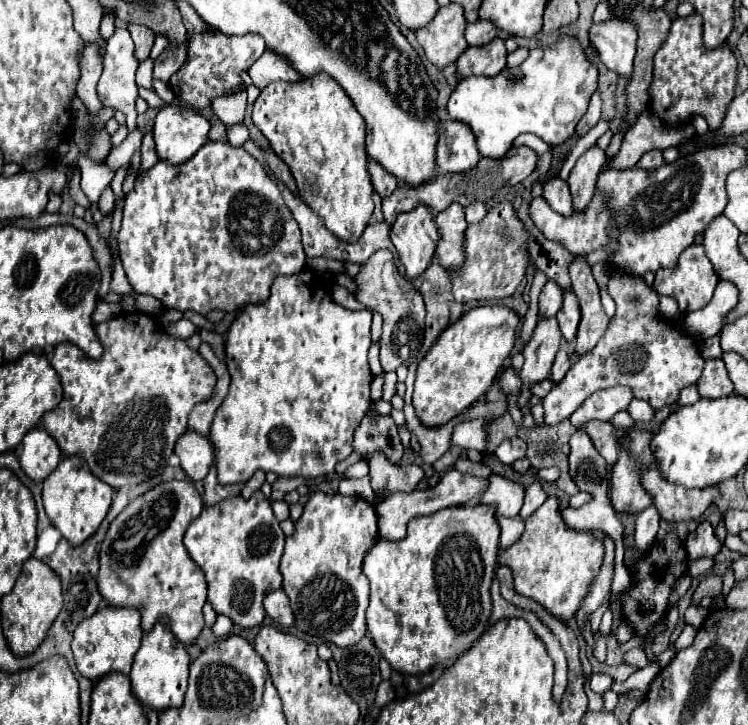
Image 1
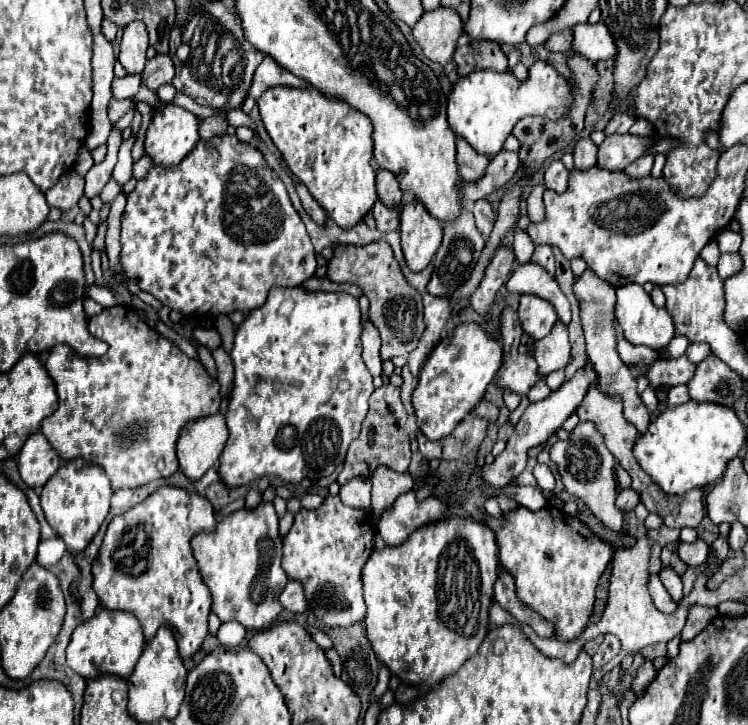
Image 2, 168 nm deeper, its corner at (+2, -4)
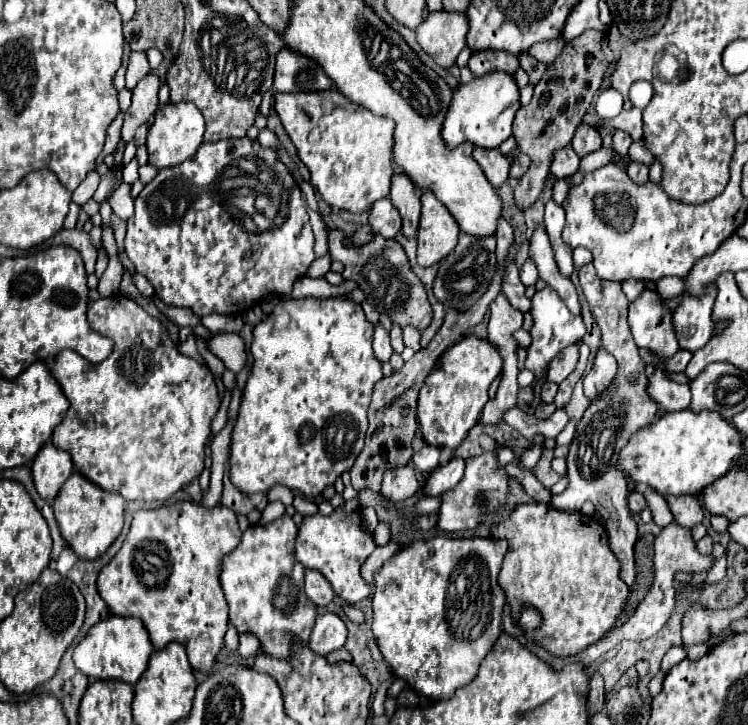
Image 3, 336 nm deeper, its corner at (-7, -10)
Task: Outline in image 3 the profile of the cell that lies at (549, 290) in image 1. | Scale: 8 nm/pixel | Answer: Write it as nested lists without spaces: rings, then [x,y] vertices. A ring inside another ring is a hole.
[[[544,287],[542,291],[536,291],[532,297],[532,309],[530,309],[532,317],[534,317],[534,327],[530,331],[532,335],[532,345],[528,349],[528,359],[526,359],[526,369],[530,369],[534,375],[544,375],[548,363],[568,345],[580,343],[586,327],[582,323],[582,317],[574,317],[570,315],[570,311],[566,309],[566,305],[558,299],[558,295],[554,295],[554,291],[550,291],[548,287]]]

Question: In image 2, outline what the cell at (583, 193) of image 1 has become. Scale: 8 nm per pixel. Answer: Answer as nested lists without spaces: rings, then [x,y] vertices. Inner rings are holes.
[[[581,139],[581,141],[575,143],[573,157],[575,157],[575,167],[577,169],[593,167],[597,163],[597,147],[593,145],[591,139]]]

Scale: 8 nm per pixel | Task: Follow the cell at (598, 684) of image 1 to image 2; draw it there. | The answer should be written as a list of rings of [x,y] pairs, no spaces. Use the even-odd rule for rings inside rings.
[[[645,661],[643,667],[637,671],[637,675],[635,675],[635,679],[633,679],[633,691],[635,691],[637,697],[641,697],[643,691],[647,689],[647,685],[655,679],[655,673],[657,673],[657,671],[655,671],[653,663],[651,663],[651,661]]]

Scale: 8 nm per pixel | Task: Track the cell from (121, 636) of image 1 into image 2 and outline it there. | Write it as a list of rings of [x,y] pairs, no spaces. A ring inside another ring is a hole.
[[[103,609],[73,631],[67,645],[67,665],[85,679],[95,679],[99,675],[117,675],[127,679],[133,673],[133,667],[139,661],[143,649],[145,637],[137,617],[127,611]]]

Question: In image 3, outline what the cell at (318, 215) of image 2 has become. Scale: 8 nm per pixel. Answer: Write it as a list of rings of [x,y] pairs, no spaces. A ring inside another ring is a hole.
[[[330,229],[328,235],[330,257],[344,263],[342,277],[352,279],[360,285],[366,295],[366,301],[380,313],[388,313],[392,323],[398,323],[402,329],[412,325],[416,329],[426,329],[432,321],[432,309],[424,291],[424,285],[410,271],[406,253],[402,251],[396,239],[384,239],[376,235],[366,245],[354,245],[352,239],[342,229]]]

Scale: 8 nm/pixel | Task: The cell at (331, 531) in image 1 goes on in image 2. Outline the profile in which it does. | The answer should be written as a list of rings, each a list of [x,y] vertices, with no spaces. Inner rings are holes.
[[[327,495],[315,511],[301,509],[291,531],[283,537],[283,569],[291,579],[305,585],[309,607],[323,629],[349,627],[365,619],[361,569],[373,551],[373,537],[371,515],[343,505],[333,495]]]

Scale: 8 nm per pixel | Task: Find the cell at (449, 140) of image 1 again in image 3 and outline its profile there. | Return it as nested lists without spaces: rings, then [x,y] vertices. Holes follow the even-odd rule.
[[[476,147],[474,149],[474,159],[476,163],[482,167],[486,179],[490,181],[492,187],[500,187],[506,179],[508,179],[508,169],[510,169],[510,161],[506,157],[502,157],[502,153],[498,149],[494,151],[486,151],[486,149],[480,149]]]

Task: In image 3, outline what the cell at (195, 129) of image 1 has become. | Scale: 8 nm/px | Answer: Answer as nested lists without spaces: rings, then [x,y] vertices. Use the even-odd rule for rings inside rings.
[[[168,103],[160,107],[154,115],[154,123],[148,129],[148,163],[158,169],[180,165],[182,161],[196,155],[198,147],[204,141],[204,117],[192,103]]]

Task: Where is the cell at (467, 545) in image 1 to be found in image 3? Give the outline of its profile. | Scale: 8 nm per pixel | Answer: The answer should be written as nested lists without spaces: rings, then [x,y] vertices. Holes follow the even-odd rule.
[[[432,537],[428,541],[416,541],[404,549],[400,549],[392,559],[388,559],[376,573],[374,573],[374,595],[372,595],[372,605],[374,605],[374,617],[372,617],[372,633],[376,637],[376,643],[390,665],[392,673],[400,679],[404,679],[414,691],[432,697],[432,699],[452,699],[454,693],[460,687],[466,687],[478,673],[480,661],[486,657],[486,653],[494,647],[496,639],[502,633],[502,607],[504,607],[504,589],[498,583],[498,573],[502,567],[502,559],[506,555],[508,543],[506,539],[492,539],[492,537],[470,537],[470,539],[448,539],[448,537]]]

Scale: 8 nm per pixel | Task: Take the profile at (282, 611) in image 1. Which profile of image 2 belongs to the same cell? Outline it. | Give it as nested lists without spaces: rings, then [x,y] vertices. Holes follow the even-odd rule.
[[[289,581],[287,587],[283,589],[279,601],[283,603],[283,607],[287,611],[293,611],[293,613],[303,613],[307,609],[305,593],[303,593],[303,587],[301,587],[299,581]]]

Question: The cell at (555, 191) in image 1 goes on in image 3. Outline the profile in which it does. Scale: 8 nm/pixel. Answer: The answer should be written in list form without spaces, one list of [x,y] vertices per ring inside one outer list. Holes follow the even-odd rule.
[[[564,147],[562,151],[558,151],[558,155],[554,155],[554,163],[552,163],[552,175],[556,179],[570,179],[576,171],[578,171],[580,159],[574,155],[572,147]]]

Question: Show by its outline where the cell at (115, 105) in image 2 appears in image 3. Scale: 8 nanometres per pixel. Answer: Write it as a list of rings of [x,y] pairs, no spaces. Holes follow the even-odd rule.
[[[150,73],[132,91],[132,105],[124,113],[124,125],[122,125],[122,139],[126,143],[132,141],[134,131],[156,113],[160,87],[162,87],[162,79],[154,73]]]

